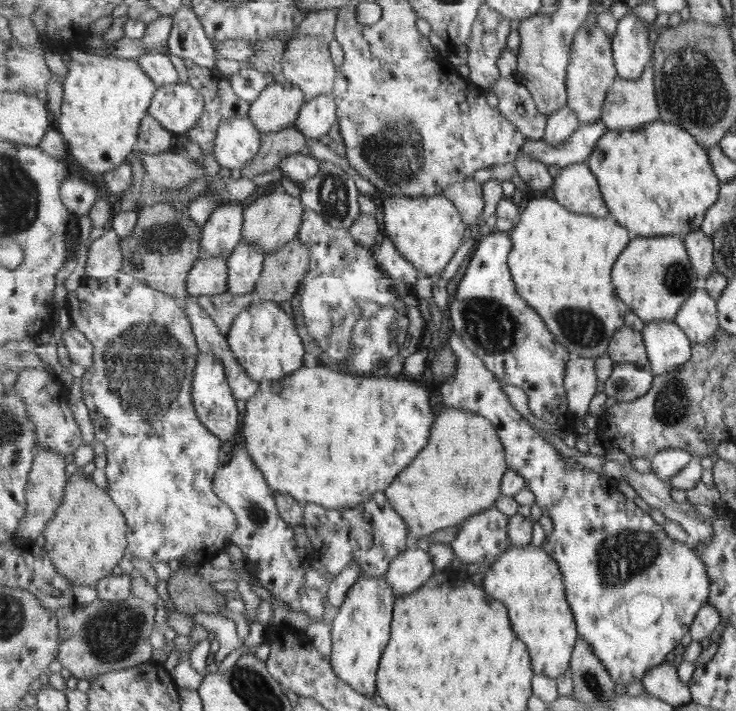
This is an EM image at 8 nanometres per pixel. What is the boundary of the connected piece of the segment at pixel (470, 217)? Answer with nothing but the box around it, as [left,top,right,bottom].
[442,178,485,229]

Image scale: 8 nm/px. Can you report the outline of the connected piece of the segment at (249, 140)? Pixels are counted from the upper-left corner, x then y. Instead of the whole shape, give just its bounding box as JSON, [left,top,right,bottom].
[213,116,261,169]

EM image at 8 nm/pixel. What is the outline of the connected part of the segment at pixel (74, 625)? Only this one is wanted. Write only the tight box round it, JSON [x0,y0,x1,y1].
[54,598,161,681]

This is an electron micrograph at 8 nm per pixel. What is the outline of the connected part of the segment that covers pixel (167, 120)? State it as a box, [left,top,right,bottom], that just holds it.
[148,83,207,136]

